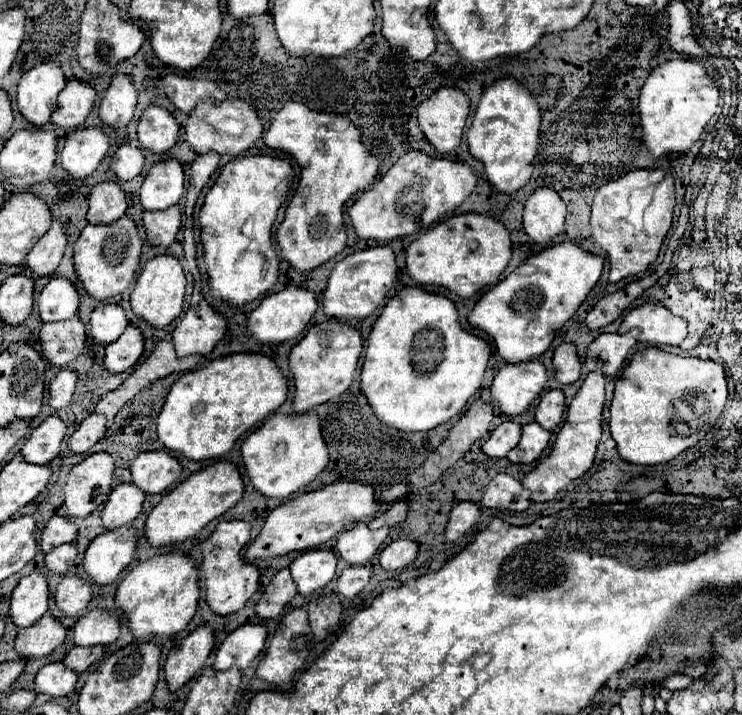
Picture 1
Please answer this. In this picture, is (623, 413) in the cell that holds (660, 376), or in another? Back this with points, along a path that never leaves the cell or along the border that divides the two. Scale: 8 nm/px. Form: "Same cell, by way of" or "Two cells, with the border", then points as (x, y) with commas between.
Same cell, by way of (642, 397)

